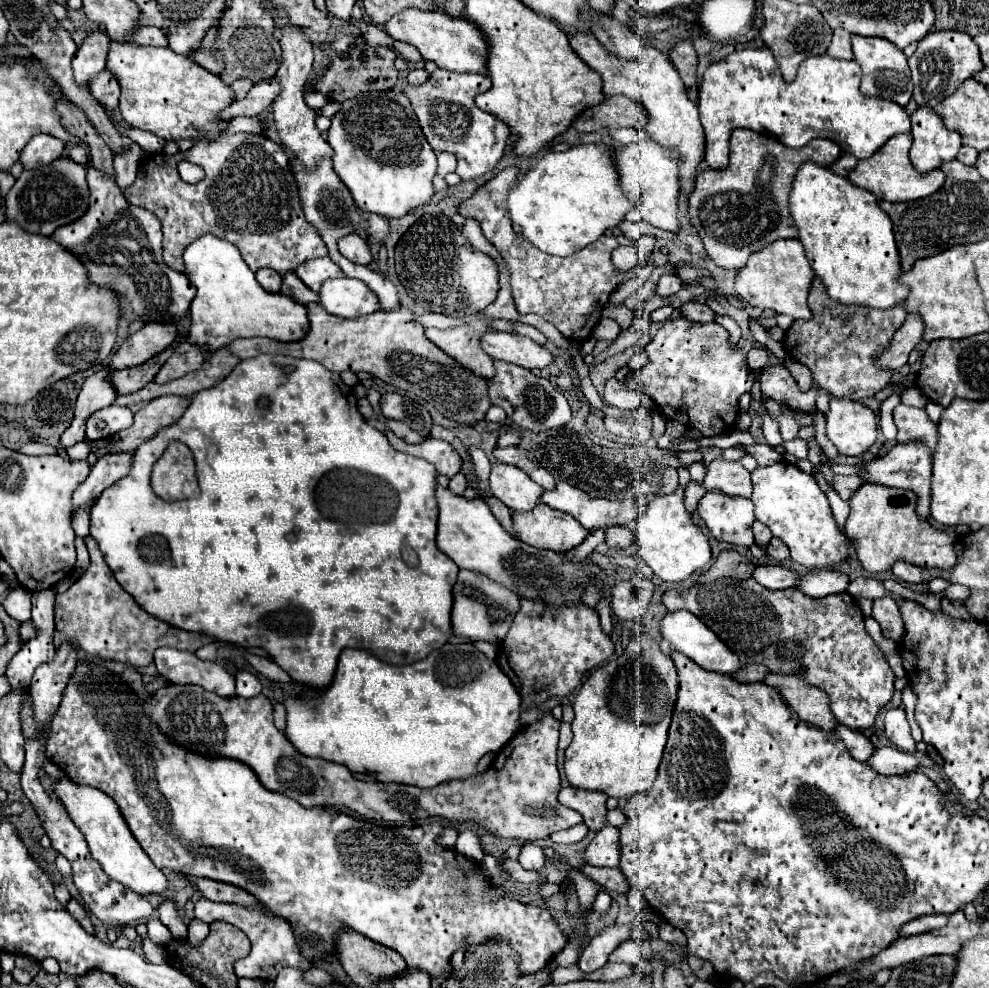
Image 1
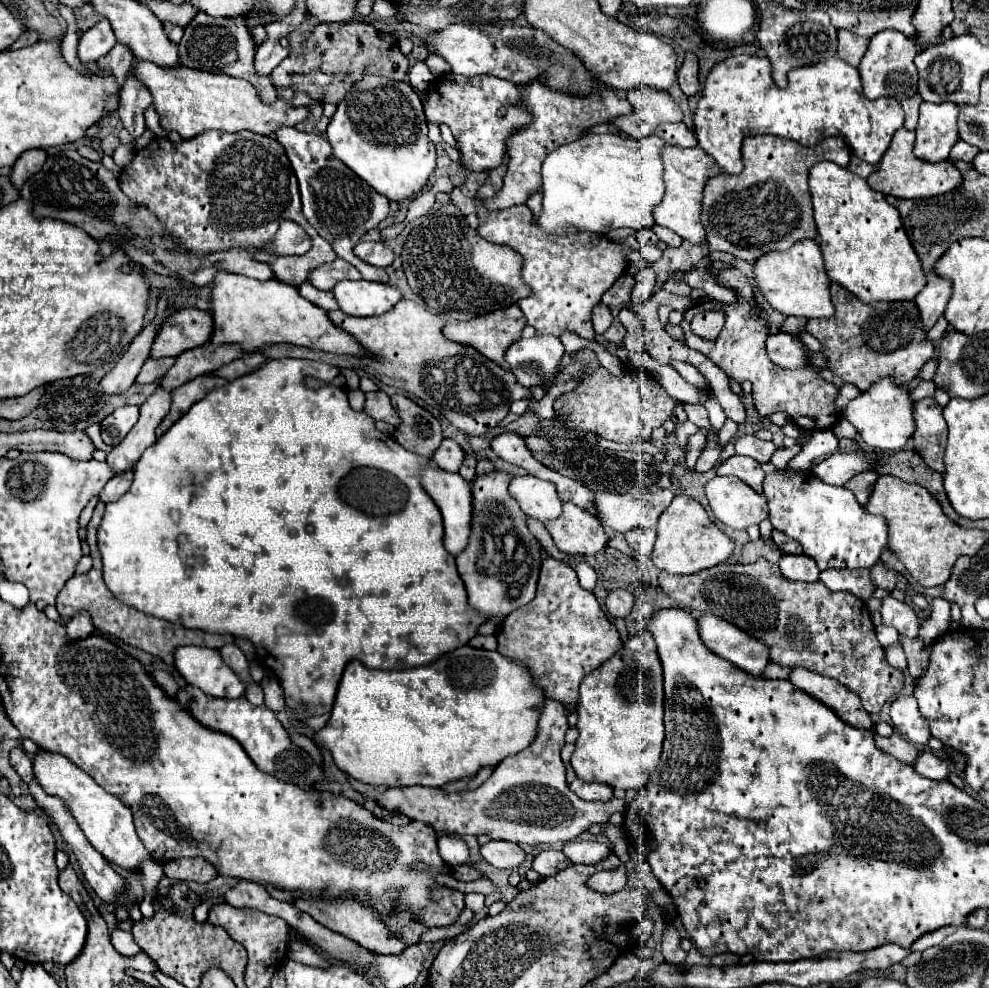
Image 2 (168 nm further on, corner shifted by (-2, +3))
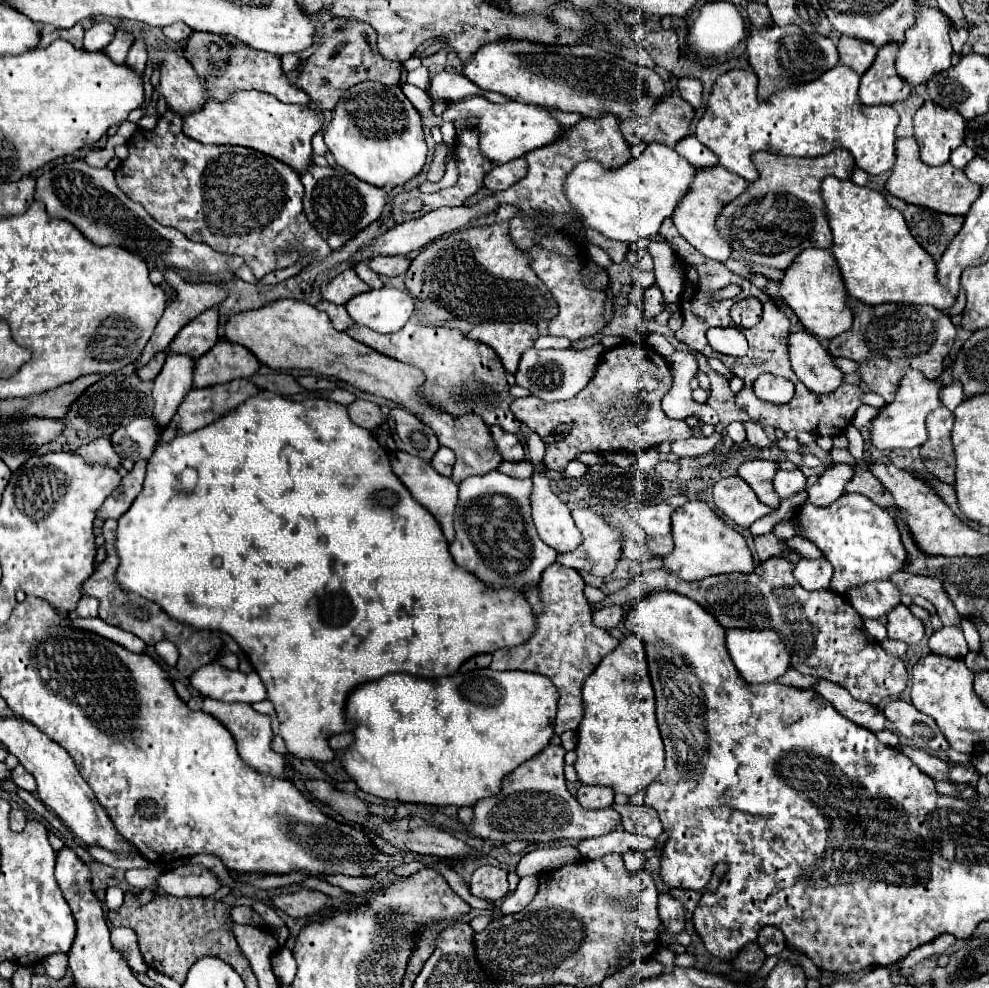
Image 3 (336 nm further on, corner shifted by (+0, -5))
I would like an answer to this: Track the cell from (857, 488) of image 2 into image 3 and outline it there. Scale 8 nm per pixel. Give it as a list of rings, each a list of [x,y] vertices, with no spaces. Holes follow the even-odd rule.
[[[856,469],[852,481],[846,485],[846,491],[860,493],[860,495],[868,497],[872,503],[876,503],[878,507],[884,507],[884,509],[892,507],[890,493],[880,485],[880,481],[876,481],[876,477],[872,477],[872,473],[868,473],[864,469]]]

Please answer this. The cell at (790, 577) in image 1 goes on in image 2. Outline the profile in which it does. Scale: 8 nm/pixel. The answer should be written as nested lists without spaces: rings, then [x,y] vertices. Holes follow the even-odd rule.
[[[784,555],[780,559],[780,571],[786,579],[792,579],[792,581],[818,581],[818,565],[812,557],[806,557],[806,555]]]

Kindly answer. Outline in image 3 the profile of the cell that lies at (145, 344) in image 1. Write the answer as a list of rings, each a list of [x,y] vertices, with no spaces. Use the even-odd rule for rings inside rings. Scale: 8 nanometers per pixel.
[[[212,307],[184,325],[166,353],[188,355],[192,359],[202,357],[208,349],[218,343],[218,307]]]

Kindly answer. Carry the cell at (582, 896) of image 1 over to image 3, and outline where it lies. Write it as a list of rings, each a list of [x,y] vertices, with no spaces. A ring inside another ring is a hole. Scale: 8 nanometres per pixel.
[[[628,851],[628,853],[624,853],[624,865],[626,865],[626,869],[630,873],[640,871],[642,863],[644,863],[644,853],[640,853],[640,851]]]

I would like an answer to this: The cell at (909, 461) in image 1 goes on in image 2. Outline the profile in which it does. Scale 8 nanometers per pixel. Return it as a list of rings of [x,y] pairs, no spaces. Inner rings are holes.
[[[832,453],[822,463],[814,465],[814,475],[828,485],[846,485],[860,471],[872,469],[876,453]]]

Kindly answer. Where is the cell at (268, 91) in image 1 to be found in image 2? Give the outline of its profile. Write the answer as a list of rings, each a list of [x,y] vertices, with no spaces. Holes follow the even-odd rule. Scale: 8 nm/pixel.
[[[320,23],[316,25],[308,39],[306,39],[306,53],[302,57],[286,57],[274,71],[272,71],[272,83],[280,89],[294,89],[304,91],[312,99],[320,103],[340,103],[346,95],[346,91],[354,85],[354,81],[362,79],[364,75],[386,75],[392,79],[402,81],[408,73],[408,59],[400,53],[398,43],[386,35],[380,33],[374,25],[366,23]],[[400,65],[400,67],[390,67]]]

